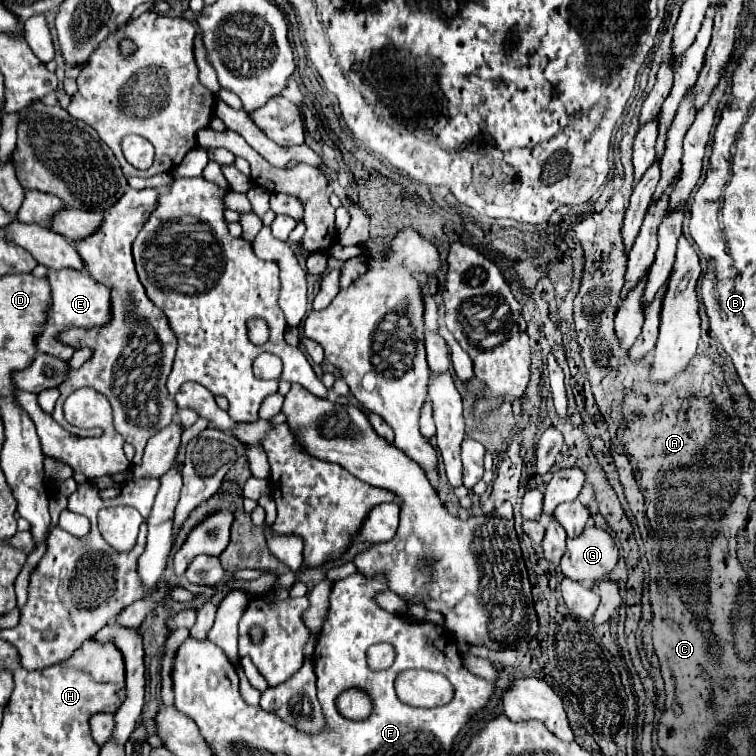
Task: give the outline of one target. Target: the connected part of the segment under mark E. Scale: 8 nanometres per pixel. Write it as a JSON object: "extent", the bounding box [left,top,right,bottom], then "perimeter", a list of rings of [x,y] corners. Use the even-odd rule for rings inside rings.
{"extent":[35,269,109,361],"perimeter":[[[75,269],[49,271],[47,281],[49,281],[49,287],[51,287],[51,305],[49,305],[49,311],[47,311],[47,319],[43,323],[43,331],[41,331],[41,335],[37,335],[35,345],[37,345],[37,351],[49,353],[49,355],[53,355],[61,361],[67,361],[75,351],[71,347],[57,343],[53,337],[61,329],[69,329],[73,325],[77,325],[77,327],[105,325],[105,321],[109,321],[109,289],[103,283],[89,277],[87,273],[75,271]]]}

